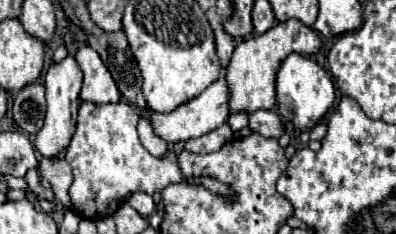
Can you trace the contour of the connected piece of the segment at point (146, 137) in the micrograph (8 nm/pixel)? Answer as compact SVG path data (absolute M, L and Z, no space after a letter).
M140 116L140 122L138 122L138 134L140 134L140 142L142 146L156 158L164 158L168 152L170 152L170 146L168 142L164 142L162 138L154 136L148 120L144 116Z

